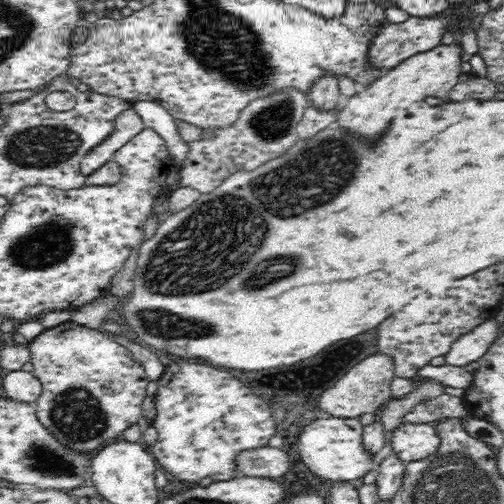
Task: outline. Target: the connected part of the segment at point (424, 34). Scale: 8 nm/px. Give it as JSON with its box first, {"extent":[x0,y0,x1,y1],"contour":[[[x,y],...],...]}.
{"extent":[368,14,453,70],"contour":[[[425,14],[420,17],[410,16],[402,23],[388,23],[386,26],[380,26],[378,31],[376,37],[370,42],[368,59],[370,59],[370,65],[388,70],[415,54],[428,52],[434,46],[442,44],[443,36],[453,32],[452,15],[450,17],[436,16],[435,18],[432,15],[425,17]]]}

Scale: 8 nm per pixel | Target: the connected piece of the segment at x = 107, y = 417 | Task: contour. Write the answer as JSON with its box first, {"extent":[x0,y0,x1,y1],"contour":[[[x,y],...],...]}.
{"extent":[30,321,148,454],"contour":[[[68,321],[58,326],[48,328],[30,340],[30,362],[34,366],[31,374],[36,376],[42,384],[41,395],[35,400],[34,405],[36,409],[36,416],[40,419],[40,422],[60,443],[64,446],[68,446],[70,449],[74,449],[80,452],[88,452],[92,454],[94,450],[99,450],[104,445],[119,440],[121,438],[122,432],[126,430],[132,424],[138,423],[141,418],[141,406],[143,400],[147,397],[146,395],[146,386],[148,386],[148,378],[142,364],[135,359],[128,349],[118,342],[112,339],[111,334],[101,333],[87,326],[82,326],[74,321]]]}

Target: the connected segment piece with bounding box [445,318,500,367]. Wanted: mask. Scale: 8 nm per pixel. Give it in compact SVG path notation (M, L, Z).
M495 318L475 326L470 332L459 336L454 341L451 349L445 354L446 364L464 367L482 358L498 338L498 332L500 328Z

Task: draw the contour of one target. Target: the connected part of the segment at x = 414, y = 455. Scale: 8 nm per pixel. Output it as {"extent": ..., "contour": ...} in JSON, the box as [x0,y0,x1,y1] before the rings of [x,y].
{"extent":[390,423,440,463],"contour":[[[402,423],[392,430],[390,438],[393,453],[405,463],[430,456],[440,443],[437,430],[428,423]]]}

